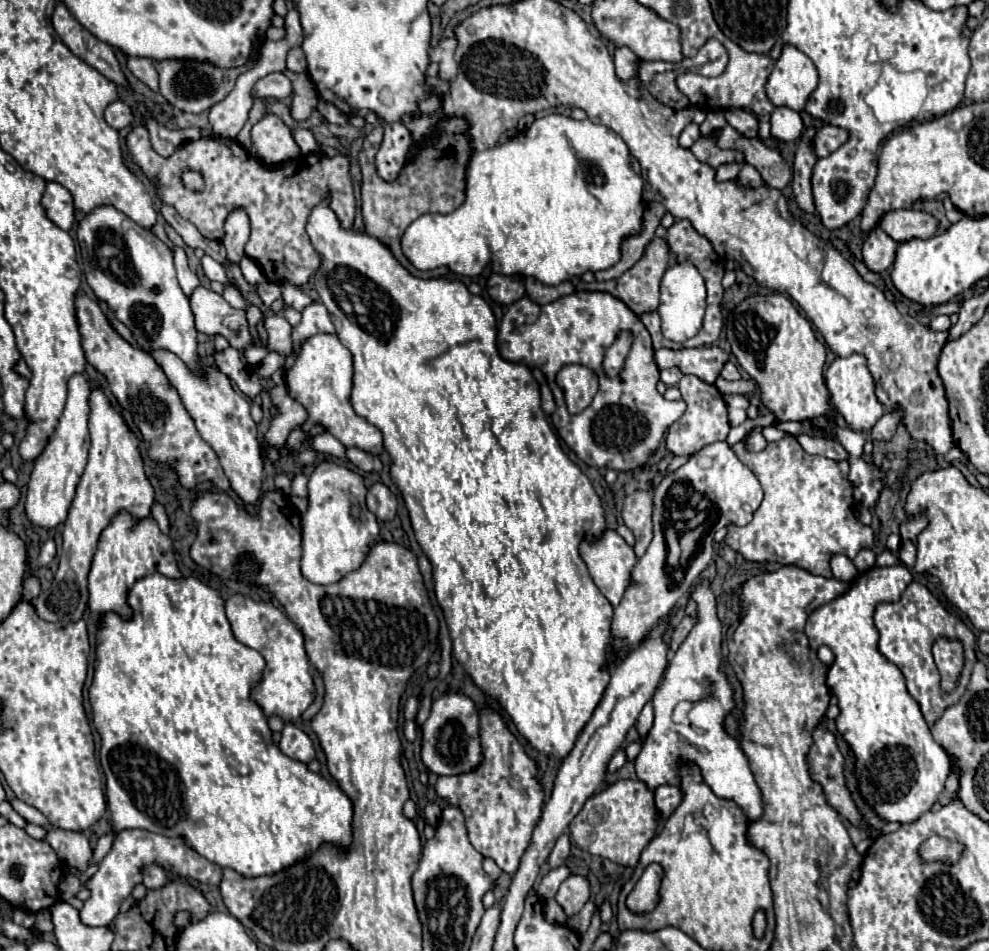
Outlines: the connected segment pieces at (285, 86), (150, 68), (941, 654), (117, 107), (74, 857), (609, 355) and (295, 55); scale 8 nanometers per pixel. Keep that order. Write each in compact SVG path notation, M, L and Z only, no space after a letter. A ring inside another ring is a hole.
M273 72L261 78L253 88L253 98L277 98L283 100L293 92L291 80L283 72Z
M127 58L127 68L137 76L143 84L147 84L153 92L159 92L158 73L155 62L149 58Z
M941 638L933 642L933 660L937 664L939 676L941 676L941 688L945 692L953 690L961 670L963 670L963 646L959 640Z
M115 100L105 108L105 122L111 128L121 130L121 128L125 128L125 126L129 126L133 122L133 112L131 112L131 108L127 104L123 104L121 100Z
M55 828L47 832L47 842L49 846L57 852L59 860L65 862L67 866L75 866L79 870L85 870L89 860L91 860L91 844L81 832L69 832Z
M619 332L617 340L611 344L611 348L605 352L605 360L603 360L603 368L609 378L615 378L621 368L623 368L623 360L631 348L633 336L631 332Z
M293 48L293 50L289 52L289 56L287 56L287 70L297 72L297 74L301 74L301 72L305 72L305 70L307 70L305 54L303 54L303 50L301 50L301 48Z

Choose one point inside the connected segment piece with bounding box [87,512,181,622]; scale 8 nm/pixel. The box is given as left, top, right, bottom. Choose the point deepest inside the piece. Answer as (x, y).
(129, 549)

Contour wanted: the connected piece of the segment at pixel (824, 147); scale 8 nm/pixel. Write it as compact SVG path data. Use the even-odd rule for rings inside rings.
M821 126L813 140L811 140L811 148L813 148L813 154L817 158L825 158L829 156L831 152L835 152L845 140L847 140L847 132L843 128L837 128L837 126Z

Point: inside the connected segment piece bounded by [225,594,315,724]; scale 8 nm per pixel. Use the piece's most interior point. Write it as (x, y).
(286, 689)

